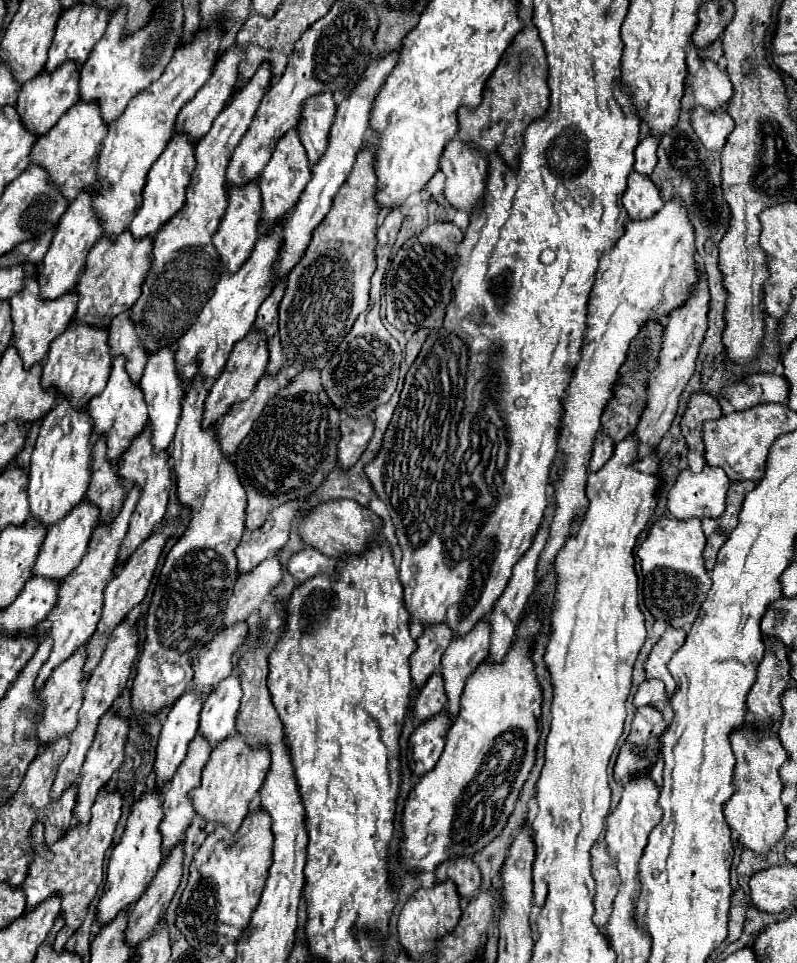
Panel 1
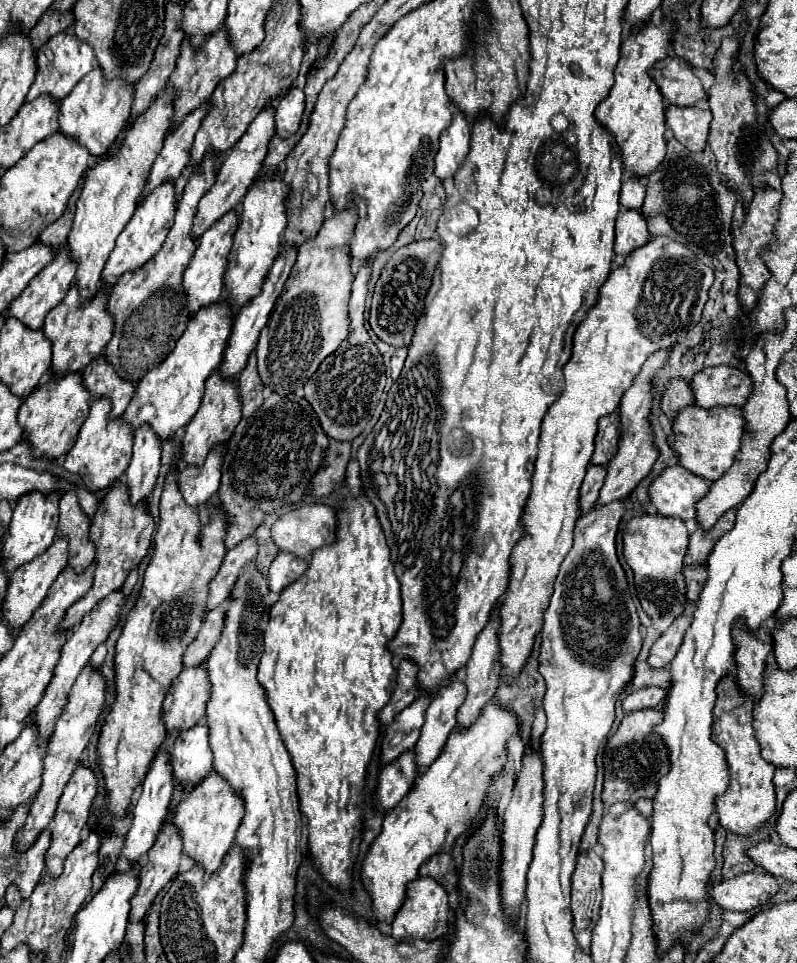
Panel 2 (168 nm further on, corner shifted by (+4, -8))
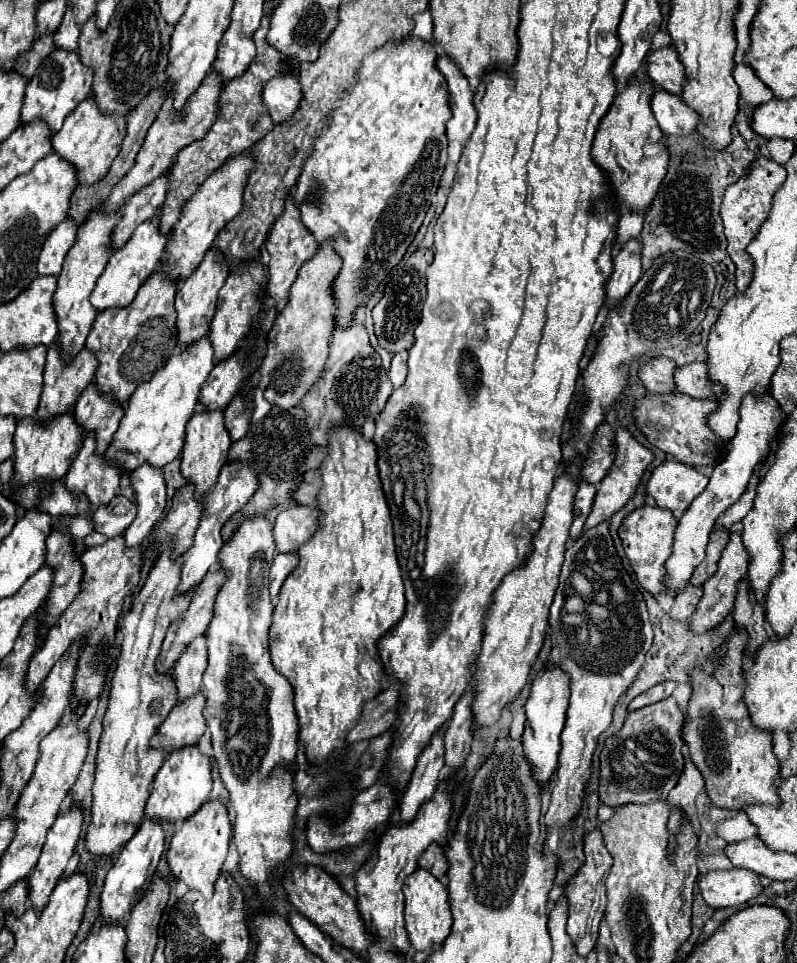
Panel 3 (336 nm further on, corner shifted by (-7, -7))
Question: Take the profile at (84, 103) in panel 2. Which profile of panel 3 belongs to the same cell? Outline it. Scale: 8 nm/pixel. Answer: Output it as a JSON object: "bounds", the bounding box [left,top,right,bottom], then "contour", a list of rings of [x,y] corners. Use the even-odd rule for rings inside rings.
{"bounds":[53,95,127,185],"contour":[[[89,95],[87,99],[83,99],[83,103],[79,103],[79,107],[75,107],[75,111],[71,111],[71,115],[67,115],[61,131],[53,135],[53,151],[77,167],[79,185],[95,183],[103,179],[103,175],[107,175],[115,155],[119,155],[123,131],[127,131],[125,117],[101,111],[93,95]]]}

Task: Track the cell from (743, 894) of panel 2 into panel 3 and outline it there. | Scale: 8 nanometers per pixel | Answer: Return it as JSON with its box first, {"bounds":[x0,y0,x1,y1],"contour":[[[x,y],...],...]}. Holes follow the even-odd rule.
{"bounds":[699,869,763,907],"contour":[[[747,869],[729,871],[709,871],[699,879],[699,889],[707,905],[719,907],[739,907],[755,899],[763,889],[761,875]]]}

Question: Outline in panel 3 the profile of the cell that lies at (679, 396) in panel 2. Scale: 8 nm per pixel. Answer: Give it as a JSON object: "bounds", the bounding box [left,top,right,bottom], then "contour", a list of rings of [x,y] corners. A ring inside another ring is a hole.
{"bounds":[639,357,677,395],"contour":[[[657,357],[639,367],[639,377],[649,393],[653,395],[671,395],[677,391],[675,387],[675,361],[667,357]]]}

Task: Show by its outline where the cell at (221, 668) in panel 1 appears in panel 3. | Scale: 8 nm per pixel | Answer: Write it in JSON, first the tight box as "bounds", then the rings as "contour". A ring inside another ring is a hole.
{"bounds":[151,693,207,753],"contour":[[[203,693],[193,695],[191,699],[183,699],[183,703],[173,707],[169,717],[153,735],[151,747],[163,747],[167,753],[171,753],[173,749],[197,743],[207,729],[203,709],[205,709]]]}

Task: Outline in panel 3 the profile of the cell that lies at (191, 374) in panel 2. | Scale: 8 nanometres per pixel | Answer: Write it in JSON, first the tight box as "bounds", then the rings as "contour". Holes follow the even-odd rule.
{"bounds":[105,337,215,471],"contour":[[[207,337],[193,341],[191,345],[183,347],[181,353],[173,355],[167,365],[159,369],[155,377],[151,377],[151,381],[135,389],[105,457],[123,465],[127,471],[133,471],[143,461],[149,461],[153,467],[163,467],[181,455],[185,443],[185,425],[195,413],[199,391],[209,379],[213,367],[215,351]]]}

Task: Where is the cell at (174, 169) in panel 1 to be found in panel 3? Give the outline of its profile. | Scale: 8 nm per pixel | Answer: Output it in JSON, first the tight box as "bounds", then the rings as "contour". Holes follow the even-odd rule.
{"bounds":[91,217,169,311],"contour":[[[157,217],[141,223],[135,229],[135,233],[131,235],[131,239],[121,249],[117,249],[111,255],[111,259],[109,259],[103,275],[97,281],[95,291],[91,293],[91,303],[99,311],[103,311],[107,307],[123,307],[123,305],[129,305],[135,299],[139,287],[145,283],[145,279],[157,269],[157,265],[159,265],[159,261],[163,257],[163,251],[167,247],[167,241],[169,239],[159,231],[159,219]]]}

